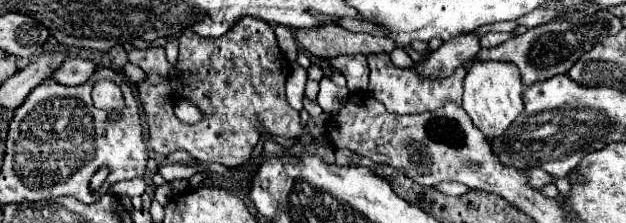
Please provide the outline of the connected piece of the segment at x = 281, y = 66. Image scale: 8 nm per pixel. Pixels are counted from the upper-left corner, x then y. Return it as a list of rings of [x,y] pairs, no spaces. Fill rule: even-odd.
[[[243,17],[240,23],[236,23],[236,27],[232,27],[232,31],[228,31],[218,39],[204,39],[194,31],[184,31],[180,37],[180,53],[176,65],[168,63],[162,47],[132,49],[128,51],[128,61],[142,67],[146,73],[144,81],[138,83],[138,97],[142,101],[146,123],[148,123],[150,147],[164,157],[168,157],[172,151],[186,149],[198,161],[216,161],[226,167],[236,167],[236,165],[244,165],[250,159],[252,149],[256,147],[260,137],[260,127],[266,127],[272,135],[280,135],[280,137],[302,135],[300,113],[288,105],[284,95],[284,83],[290,75],[290,63],[278,49],[272,27],[262,19]],[[174,99],[192,101],[198,109],[202,109],[206,117],[194,125],[178,127],[178,117],[172,111],[176,103]]]

